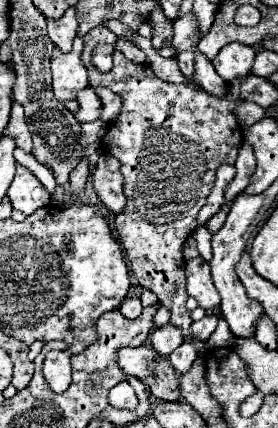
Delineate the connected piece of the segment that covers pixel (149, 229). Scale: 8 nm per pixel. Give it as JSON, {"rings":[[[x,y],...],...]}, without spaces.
{"rings":[[[114,50],[114,68],[108,74],[98,72],[94,66],[86,68],[90,86],[106,86],[122,98],[122,112],[108,124],[102,148],[120,162],[124,176],[128,204],[124,212],[116,216],[116,230],[138,284],[150,288],[160,304],[172,312],[170,322],[184,332],[186,342],[192,342],[198,350],[204,346],[208,350],[230,347],[234,336],[222,316],[207,342],[188,340],[192,320],[184,308],[188,294],[182,268],[182,244],[196,230],[196,216],[212,190],[216,168],[236,162],[242,128],[234,108],[242,102],[238,98],[242,78],[230,82],[230,92],[224,98],[214,98],[192,84],[168,84],[160,80],[148,64],[130,62],[120,50]]]}

